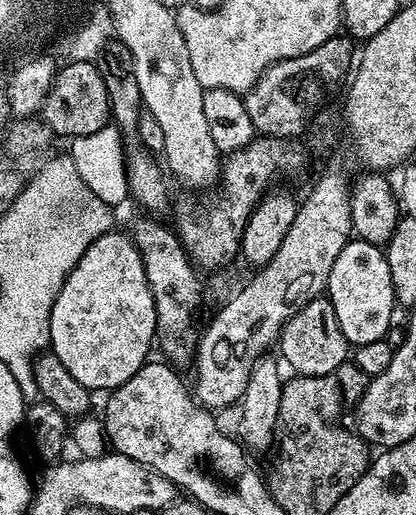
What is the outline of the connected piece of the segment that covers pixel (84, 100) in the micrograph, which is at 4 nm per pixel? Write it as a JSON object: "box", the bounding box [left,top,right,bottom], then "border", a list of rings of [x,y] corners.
{"box":[42,62,112,139],"border":[[[67,62],[57,72],[42,106],[42,120],[53,134],[73,139],[94,135],[109,124],[112,115],[101,66],[90,62]]]}

